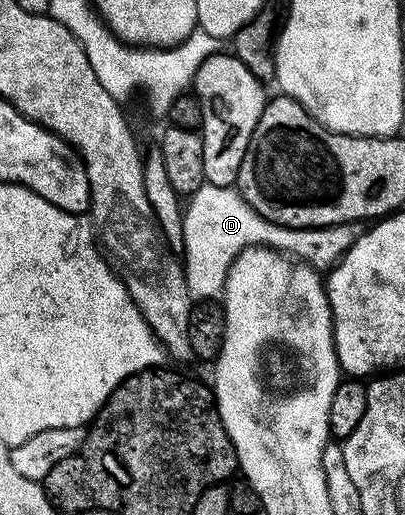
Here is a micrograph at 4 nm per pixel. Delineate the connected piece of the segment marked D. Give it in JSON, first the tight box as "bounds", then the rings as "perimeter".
{"bounds":[181,184,357,300],"perimeter":[[[205,184],[199,191],[190,195],[188,204],[181,214],[183,234],[183,249],[181,261],[186,267],[187,287],[195,300],[215,300],[222,295],[223,286],[227,282],[227,268],[235,263],[235,258],[242,250],[251,246],[269,246],[273,250],[282,250],[284,254],[316,268],[330,268],[342,258],[346,250],[351,247],[357,234],[350,225],[320,226],[309,230],[294,230],[292,226],[278,226],[263,217],[247,203],[239,194],[238,189],[229,186],[213,186]]]}

